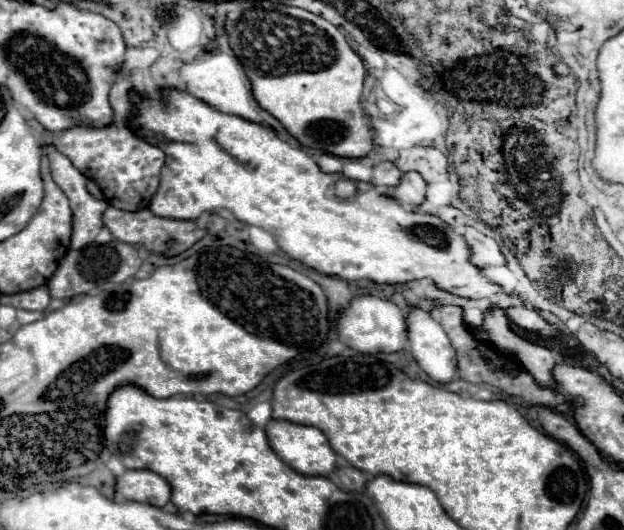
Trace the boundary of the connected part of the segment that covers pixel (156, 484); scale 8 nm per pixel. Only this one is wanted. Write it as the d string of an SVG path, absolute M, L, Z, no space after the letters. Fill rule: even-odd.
M149 469L125 471L115 479L115 493L137 503L151 503L153 507L165 507L171 497L169 483Z

